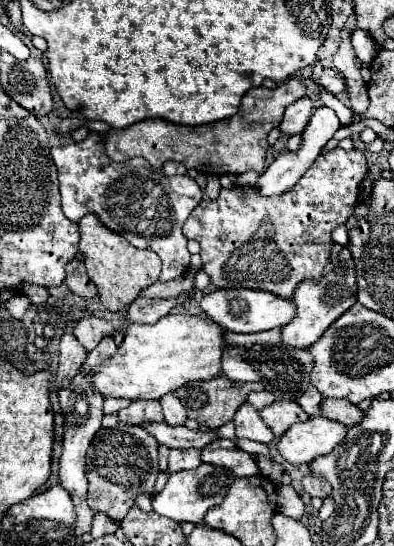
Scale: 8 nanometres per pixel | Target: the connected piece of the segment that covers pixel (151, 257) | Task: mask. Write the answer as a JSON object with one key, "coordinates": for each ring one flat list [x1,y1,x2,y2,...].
{"coordinates":[[88,214,78,222,80,228,80,252,84,254,84,266,90,276,90,280,98,288,100,302,110,312,126,310,136,298,138,292,150,284,154,284,160,276,160,256,152,250,140,250,134,248,128,240,124,240,120,234,112,232,110,228,104,228,96,216]]}

